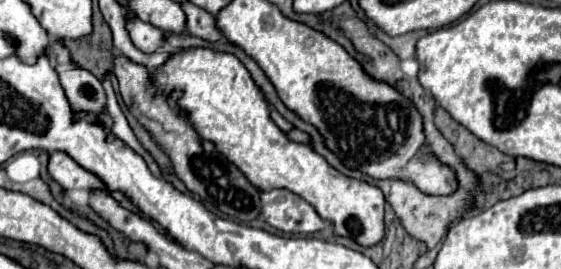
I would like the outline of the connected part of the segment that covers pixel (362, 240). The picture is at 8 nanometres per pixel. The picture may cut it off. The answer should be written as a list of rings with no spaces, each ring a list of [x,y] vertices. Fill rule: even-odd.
[[[186,49],[180,53],[174,53],[168,63],[164,63],[152,79],[158,83],[158,87],[168,95],[172,89],[182,89],[184,97],[180,99],[180,105],[188,109],[188,121],[192,127],[200,133],[202,139],[216,143],[216,149],[228,157],[246,177],[248,181],[258,189],[288,189],[290,193],[296,193],[298,197],[304,197],[324,221],[328,221],[334,227],[334,235],[350,237],[360,247],[374,247],[384,239],[384,195],[378,187],[368,185],[358,179],[348,179],[336,169],[332,169],[318,153],[314,153],[304,143],[290,141],[270,119],[268,103],[264,101],[264,95],[254,85],[250,73],[246,67],[230,53],[216,53],[212,49]]]

